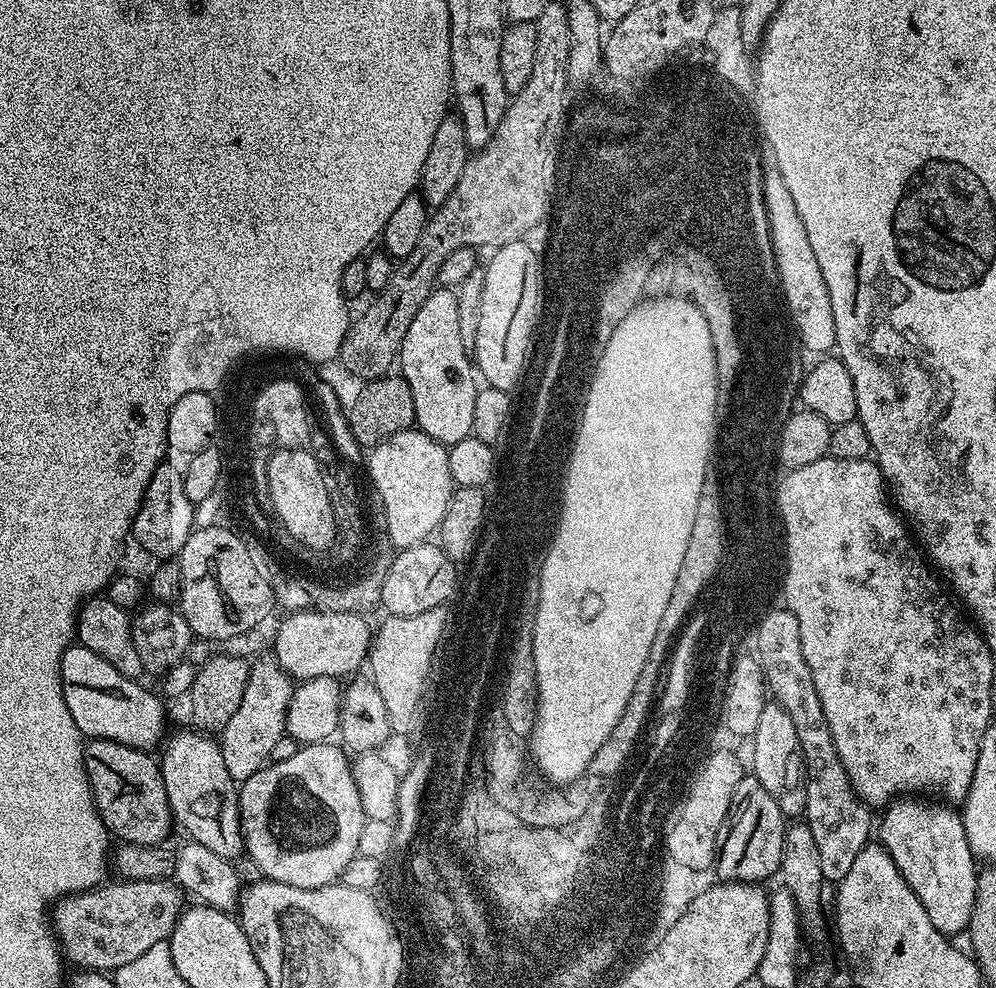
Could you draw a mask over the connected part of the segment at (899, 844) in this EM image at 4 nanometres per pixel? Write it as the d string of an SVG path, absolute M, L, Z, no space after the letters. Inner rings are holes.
M897 798L883 809L884 817L878 820L878 840L884 849L894 858L894 866L906 878L910 890L918 894L918 902L926 906L926 914L930 914L930 922L940 932L953 934L963 933L970 922L970 914L974 910L976 901L976 878L978 875L978 860L970 850L970 842L966 838L964 818L955 807L947 803L935 804L924 798Z

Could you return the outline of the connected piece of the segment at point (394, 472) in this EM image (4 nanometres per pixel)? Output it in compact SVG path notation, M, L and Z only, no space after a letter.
M419 430L394 434L371 449L366 456L368 476L384 503L388 536L397 549L425 543L439 529L446 514L454 485L450 474L448 448Z

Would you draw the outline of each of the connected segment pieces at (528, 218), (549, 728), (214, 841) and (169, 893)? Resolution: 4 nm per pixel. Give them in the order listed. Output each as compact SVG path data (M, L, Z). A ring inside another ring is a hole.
M547 6L542 10L542 19L536 25L537 30L537 50L534 55L534 68L530 73L529 81L526 86L522 88L524 96L518 96L520 100L512 96L504 121L498 126L498 130L490 138L487 146L479 149L475 154L469 155L466 162L466 170L462 170L462 178L458 178L458 186L454 188L454 194L450 194L450 198L446 198L446 202L442 202L439 208L431 213L428 225L422 230L422 238L418 238L418 246L414 246L414 250L404 260L399 261L395 265L390 282L380 292L375 293L374 301L360 317L351 321L346 338L340 347L340 355L338 357L339 363L344 363L344 368L352 376L357 376L360 382L367 382L376 380L380 376L389 375L397 367L400 359L400 351L402 350L402 342L406 338L406 330L410 330L410 322L414 322L414 314L418 314L418 310L422 310L422 302L426 302L426 298L430 298L430 294L437 287L442 264L446 258L454 250L460 250L463 247L472 248L475 250L495 249L502 244L509 244L516 240L516 236L520 236L520 232L528 232L528 228L532 228L532 224L536 224L536 220L540 220L540 216L544 216L544 212L548 212L548 192L552 192L552 164L556 164L556 140L560 140L560 120L564 120L564 71L563 71L563 58L565 55L565 44L567 42L567 32L565 27L565 9L563 7L554 8L554 6Z
M644 298L639 305L629 310L629 314L623 323L617 328L610 345L607 347L598 364L597 372L593 374L592 397L588 412L584 413L584 428L580 428L580 440L576 440L576 456L572 456L572 476L568 476L568 504L564 504L564 528L560 528L560 536L556 539L556 548L552 548L552 553L548 556L548 568L544 568L544 600L540 600L540 628L536 628L536 668L540 668L540 717L536 724L532 726L530 737L530 756L536 764L549 776L551 783L556 786L568 786L573 781L579 779L590 766L588 756L600 748L600 743L604 741L604 736L608 736L608 728L616 724L616 719L620 717L620 708L624 708L624 703L628 700L628 692L632 692L636 672L642 671L644 664L644 652L652 644L652 632L658 631L660 612L664 612L664 607L668 601L668 592L672 592L672 584L676 580L676 568L682 566L684 556L684 540L688 540L692 528L692 512L696 512L698 503L698 493L700 492L700 476L704 476L706 470L706 457L708 457L708 440L712 440L712 432L716 428L714 420L714 398L711 392L714 390L714 369L710 366L710 350L707 345L707 331L702 330L700 312L695 312L688 304L676 304L671 298L665 300L650 300Z
M189 731L176 732L173 736L171 733L163 745L164 757L161 755L158 760L173 821L184 827L185 837L197 840L222 858L235 861L236 855L245 851L237 781L230 778L230 770L222 762L219 743L202 731Z
M144 879L131 881L118 880L116 882L116 884L111 884L111 882L108 882L99 886L98 888L88 889L85 892L72 893L56 901L56 903L53 905L50 914L50 918L53 922L53 931L56 933L57 940L60 941L61 951L63 952L65 959L69 963L74 962L76 964L75 967L87 971L115 972L120 967L130 963L131 961L135 960L135 958L142 955L143 952L150 949L151 946L167 941L171 937L173 929L176 927L177 918L180 916L186 904L186 896L183 889L180 888L175 881L172 881L171 879Z

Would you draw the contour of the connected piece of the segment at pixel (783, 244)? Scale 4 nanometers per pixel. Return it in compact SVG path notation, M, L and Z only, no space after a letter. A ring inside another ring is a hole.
M775 166L763 169L763 194L782 296L787 301L788 314L792 317L792 325L796 327L796 335L805 349L808 347L812 352L820 352L816 354L831 353L836 346L836 335L834 310L830 310L830 294L826 290L822 270L818 270L818 258L814 258L810 238L806 238L806 226L802 226L798 206L794 206L794 198L790 198L790 190L786 182L782 182L782 174Z

